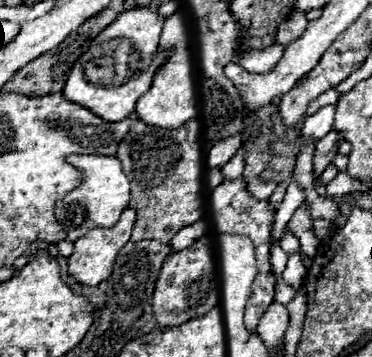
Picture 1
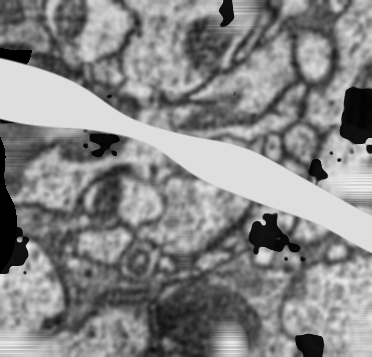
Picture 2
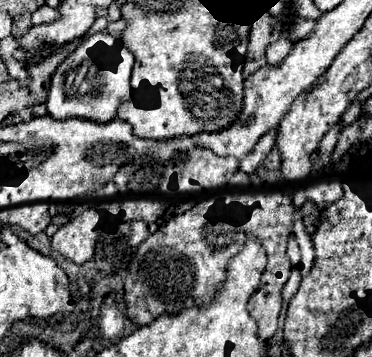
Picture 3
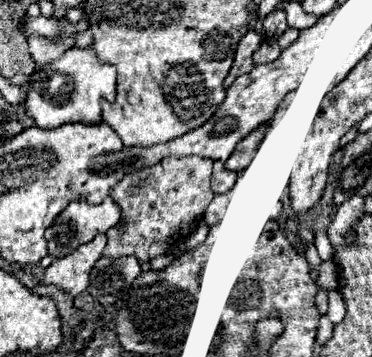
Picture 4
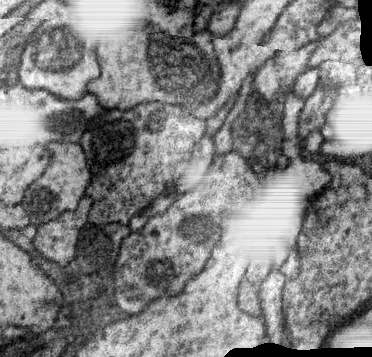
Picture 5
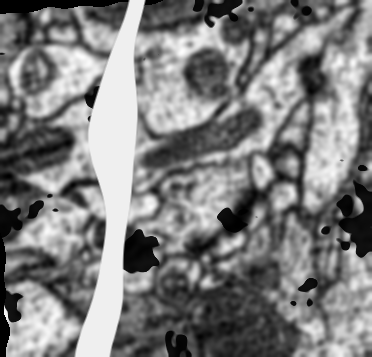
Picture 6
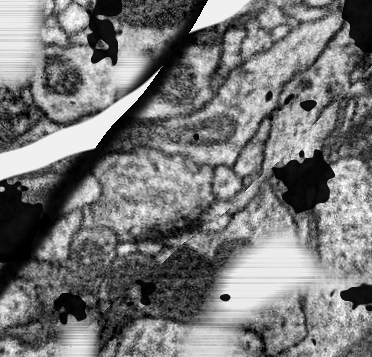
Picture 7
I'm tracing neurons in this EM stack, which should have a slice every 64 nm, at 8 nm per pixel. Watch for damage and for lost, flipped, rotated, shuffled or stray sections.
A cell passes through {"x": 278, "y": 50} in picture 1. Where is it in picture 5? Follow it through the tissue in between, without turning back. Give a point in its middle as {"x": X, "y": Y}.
{"x": 225, "y": 19}

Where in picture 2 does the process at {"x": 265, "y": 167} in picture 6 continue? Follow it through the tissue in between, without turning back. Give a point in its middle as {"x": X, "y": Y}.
{"x": 275, "y": 153}

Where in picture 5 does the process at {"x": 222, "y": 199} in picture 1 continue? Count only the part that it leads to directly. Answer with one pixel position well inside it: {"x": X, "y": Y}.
{"x": 158, "y": 261}

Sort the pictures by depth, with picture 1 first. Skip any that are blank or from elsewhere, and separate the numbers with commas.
1, 5, 3, 4, 7, 6, 2

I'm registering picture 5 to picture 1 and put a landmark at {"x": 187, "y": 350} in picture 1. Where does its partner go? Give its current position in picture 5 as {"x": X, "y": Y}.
{"x": 158, "y": 331}

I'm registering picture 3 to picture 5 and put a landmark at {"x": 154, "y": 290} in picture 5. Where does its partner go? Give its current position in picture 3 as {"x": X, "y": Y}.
{"x": 170, "y": 298}

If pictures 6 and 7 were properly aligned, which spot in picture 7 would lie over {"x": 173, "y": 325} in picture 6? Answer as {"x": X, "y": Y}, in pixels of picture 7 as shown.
{"x": 86, "y": 291}

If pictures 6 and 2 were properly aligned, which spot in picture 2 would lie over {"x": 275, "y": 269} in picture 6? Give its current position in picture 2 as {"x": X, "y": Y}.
{"x": 262, "y": 281}

